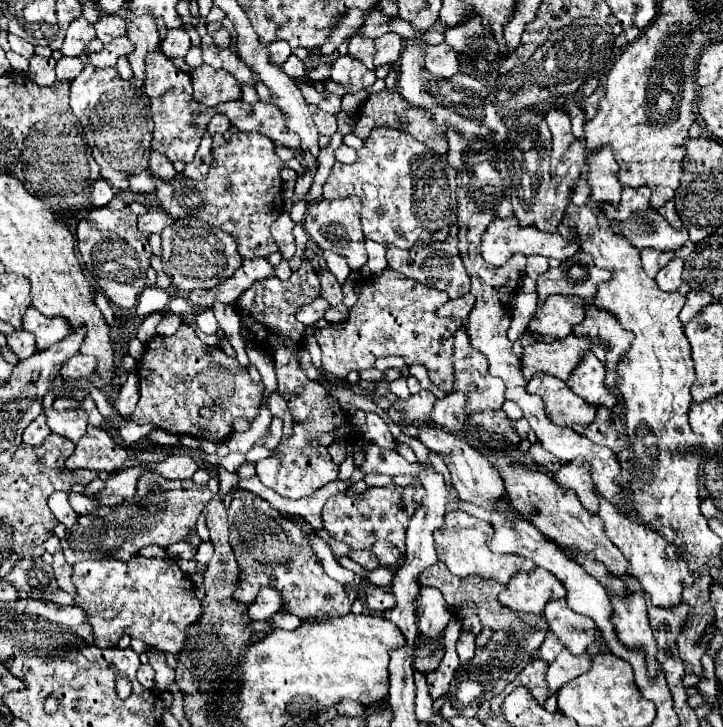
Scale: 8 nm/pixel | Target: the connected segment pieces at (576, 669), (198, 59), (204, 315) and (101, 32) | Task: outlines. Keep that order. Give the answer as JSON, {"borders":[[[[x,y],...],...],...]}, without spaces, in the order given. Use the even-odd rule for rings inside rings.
{"borders":[[[[593,641],[583,655],[573,655],[567,649],[563,649],[557,655],[557,659],[549,665],[549,671],[547,671],[549,691],[557,691],[567,681],[587,673],[591,669],[591,657],[601,651],[603,651],[603,643],[599,643],[599,641]]],[[[192,46],[185,56],[185,61],[191,68],[197,68],[204,64],[200,46]]],[[[205,309],[205,311],[197,313],[197,315],[195,315],[195,321],[197,321],[199,329],[201,329],[203,333],[207,333],[207,335],[215,335],[215,331],[219,329],[217,319],[215,319],[215,315],[211,313],[211,309]]],[[[119,13],[103,15],[95,23],[95,31],[97,31],[97,39],[101,39],[103,43],[109,43],[109,41],[113,41],[117,37],[127,35],[127,19],[121,17]]]]}

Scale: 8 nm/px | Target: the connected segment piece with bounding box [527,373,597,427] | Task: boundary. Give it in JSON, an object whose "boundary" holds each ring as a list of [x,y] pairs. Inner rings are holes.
{"boundary":[[[537,373],[527,383],[527,391],[543,399],[551,423],[559,427],[589,425],[595,419],[597,407],[583,401],[565,385],[565,381],[557,377],[551,377],[547,373]]]}

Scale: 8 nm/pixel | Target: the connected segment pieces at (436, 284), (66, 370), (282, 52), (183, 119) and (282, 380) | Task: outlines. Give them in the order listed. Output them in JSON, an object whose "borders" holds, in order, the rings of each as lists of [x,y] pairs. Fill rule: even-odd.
{"borders":[[[[457,227],[449,231],[445,241],[435,241],[429,245],[415,245],[413,249],[397,249],[395,245],[387,245],[387,261],[391,269],[403,273],[405,277],[415,279],[427,287],[445,291],[449,299],[457,299],[469,293],[469,275],[463,267],[463,259],[459,255],[453,255],[457,253],[455,245],[457,245]]],[[[79,353],[79,355],[71,357],[71,359],[63,365],[63,375],[65,375],[67,379],[73,379],[73,381],[77,381],[77,379],[89,379],[89,377],[93,375],[95,367],[97,367],[97,359],[95,359],[95,357]]],[[[273,41],[267,45],[269,49],[269,61],[273,65],[283,65],[283,61],[287,61],[287,57],[291,55],[291,47],[285,41]]],[[[155,51],[147,55],[147,79],[143,91],[151,99],[151,117],[155,121],[151,147],[167,155],[171,163],[175,161],[189,163],[189,159],[195,157],[199,141],[209,125],[209,119],[213,117],[213,115],[201,115],[203,107],[193,99],[191,93],[191,77],[181,69],[177,69],[171,59],[163,57],[163,53]]],[[[303,257],[301,267],[291,275],[289,281],[279,281],[279,279],[257,281],[233,303],[241,319],[241,325],[249,331],[253,343],[269,353],[277,369],[279,393],[287,401],[295,421],[293,435],[277,445],[279,453],[255,463],[257,477],[265,487],[271,487],[281,497],[291,497],[291,499],[311,495],[317,489],[321,489],[321,485],[327,485],[329,481],[337,479],[337,465],[331,461],[327,447],[311,447],[311,441],[317,439],[319,433],[337,431],[339,421],[341,425],[347,423],[347,413],[341,409],[337,397],[333,397],[317,381],[311,381],[301,369],[297,359],[305,339],[305,327],[295,319],[295,311],[301,305],[311,303],[315,297],[319,297],[319,275],[313,269],[311,261]]]]}

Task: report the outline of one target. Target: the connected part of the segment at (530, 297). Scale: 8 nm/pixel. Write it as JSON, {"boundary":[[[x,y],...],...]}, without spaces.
{"boundary":[[[524,275],[515,290],[510,307],[512,311],[511,325],[507,331],[507,337],[515,342],[526,331],[527,325],[534,316],[537,307],[536,282]]]}

